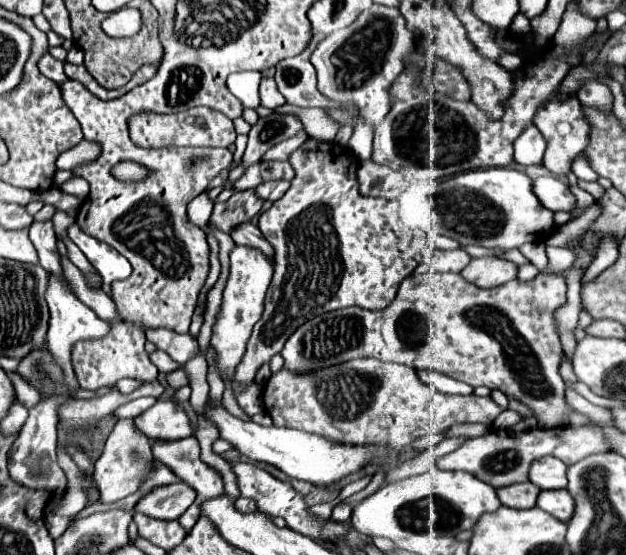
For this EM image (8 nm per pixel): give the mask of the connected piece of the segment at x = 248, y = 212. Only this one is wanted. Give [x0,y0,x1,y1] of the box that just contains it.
[209,190,263,234]

